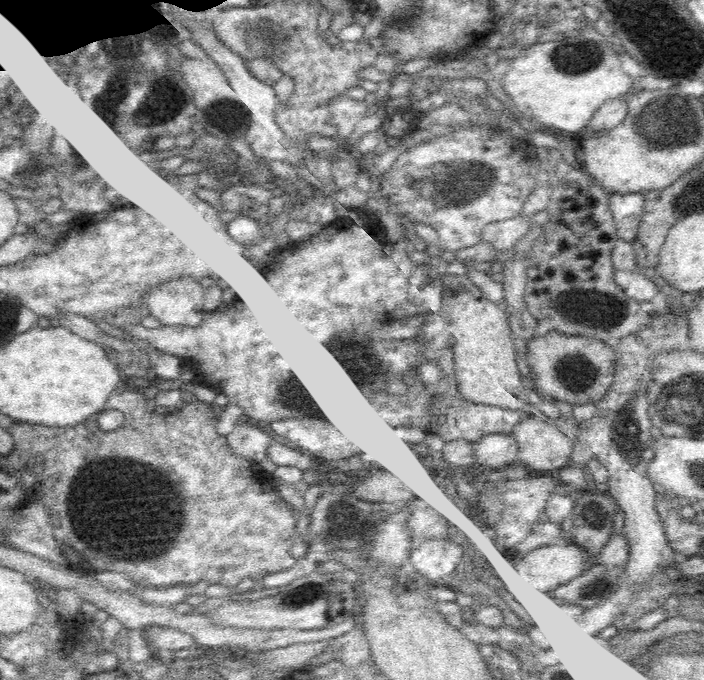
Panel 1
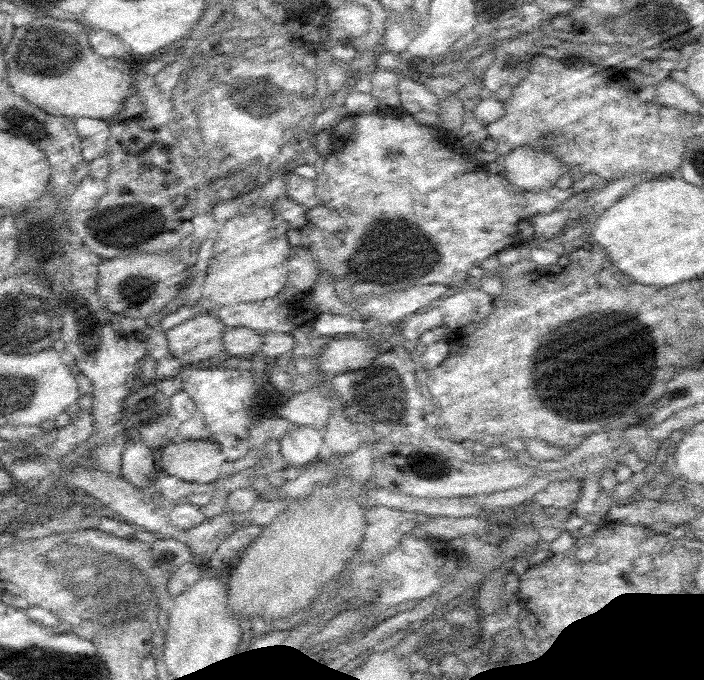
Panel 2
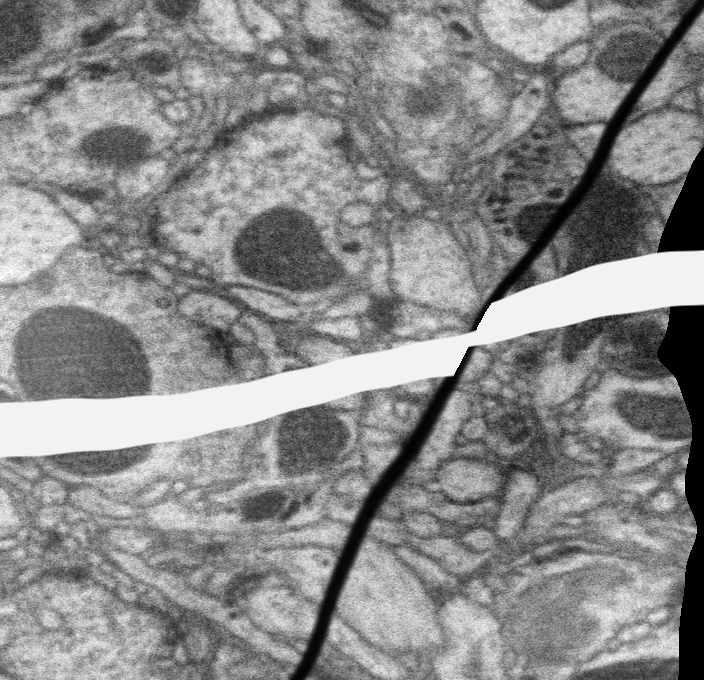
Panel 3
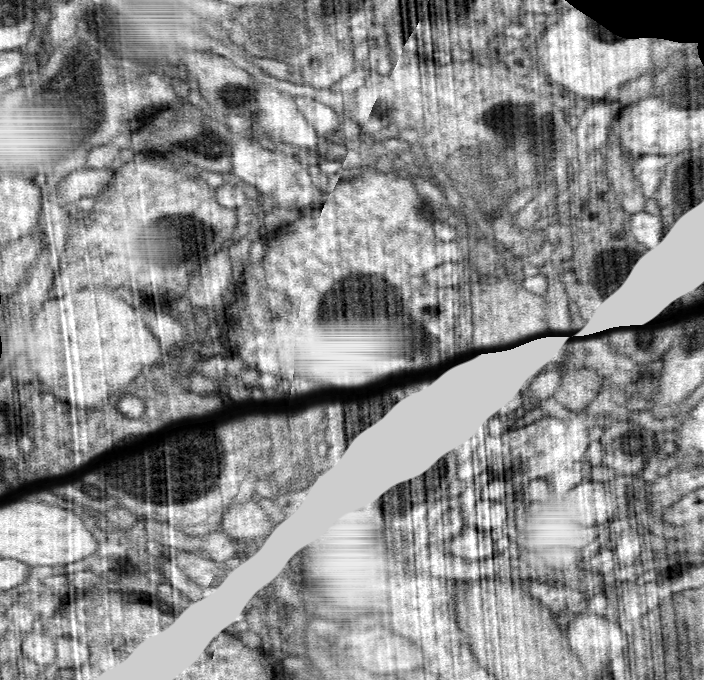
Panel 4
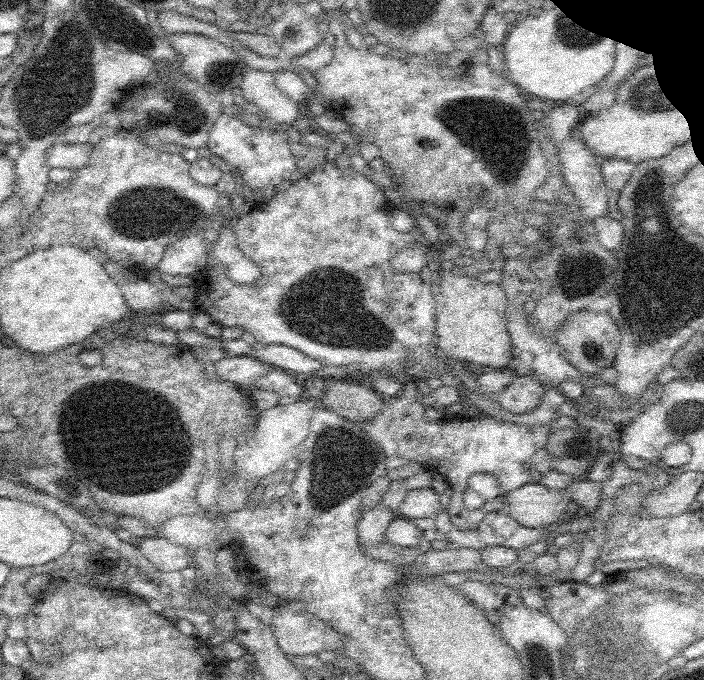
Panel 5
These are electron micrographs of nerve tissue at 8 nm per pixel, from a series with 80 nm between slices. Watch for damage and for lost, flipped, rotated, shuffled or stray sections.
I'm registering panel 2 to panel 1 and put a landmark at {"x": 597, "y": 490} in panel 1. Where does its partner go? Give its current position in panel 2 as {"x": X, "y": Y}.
{"x": 144, "y": 386}

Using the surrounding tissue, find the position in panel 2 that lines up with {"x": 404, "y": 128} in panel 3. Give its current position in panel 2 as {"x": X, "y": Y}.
{"x": 272, "y": 122}

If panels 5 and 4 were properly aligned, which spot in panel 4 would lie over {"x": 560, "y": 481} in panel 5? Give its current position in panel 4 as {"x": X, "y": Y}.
{"x": 614, "y": 476}

